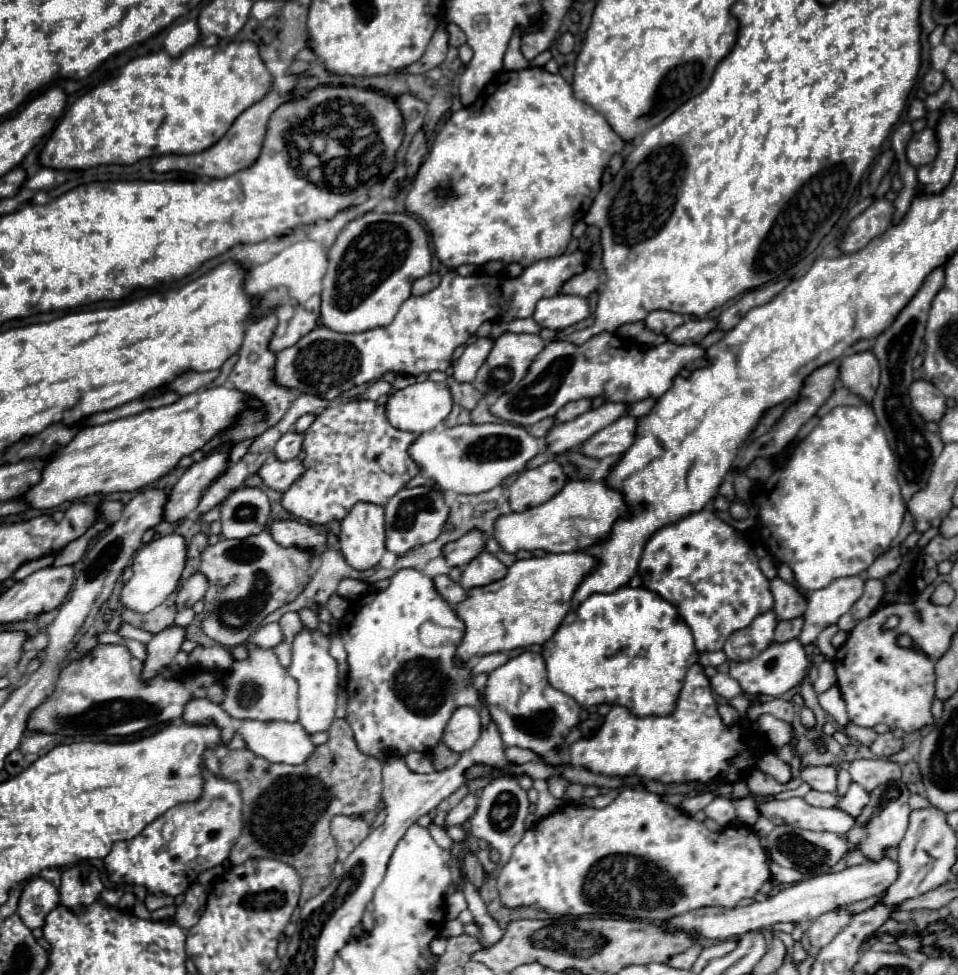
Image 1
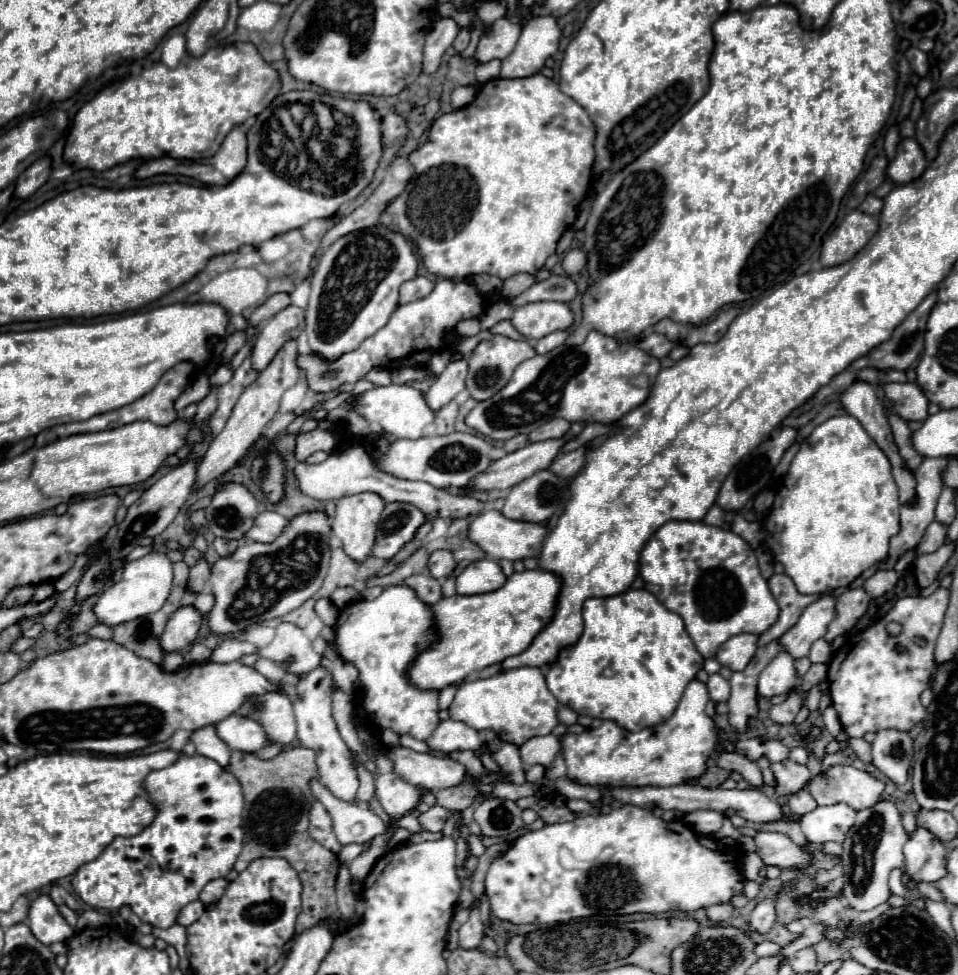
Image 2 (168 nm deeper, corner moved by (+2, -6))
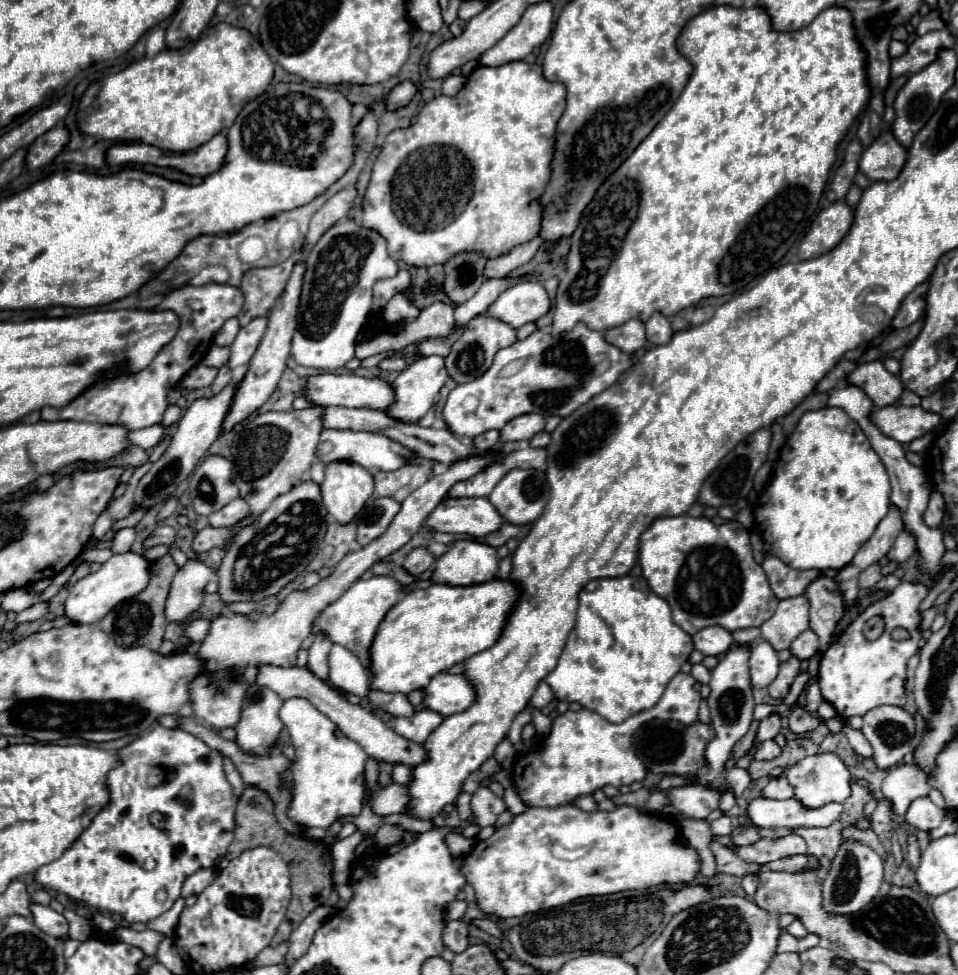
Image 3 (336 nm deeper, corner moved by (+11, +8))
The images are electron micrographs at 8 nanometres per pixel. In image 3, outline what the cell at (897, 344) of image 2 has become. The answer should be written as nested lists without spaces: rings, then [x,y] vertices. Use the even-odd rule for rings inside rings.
[[[927,282],[919,284],[901,304],[901,308],[897,310],[893,322],[891,322],[891,328],[893,330],[901,330],[901,328],[907,328],[911,326],[913,322],[919,320],[919,316],[923,314],[925,310],[925,296],[927,296]]]

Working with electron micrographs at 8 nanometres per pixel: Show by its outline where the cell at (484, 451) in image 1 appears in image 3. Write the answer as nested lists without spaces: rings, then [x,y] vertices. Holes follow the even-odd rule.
[[[323,430],[317,446],[317,456],[321,462],[355,462],[363,468],[375,472],[375,470],[399,470],[411,462],[411,458],[419,456],[415,450],[399,444],[397,440],[391,440],[385,434],[379,432],[351,432],[351,430]]]

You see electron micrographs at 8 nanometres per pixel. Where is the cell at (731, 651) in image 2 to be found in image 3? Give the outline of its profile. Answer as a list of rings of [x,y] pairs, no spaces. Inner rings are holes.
[[[709,626],[693,636],[693,644],[705,656],[719,656],[733,646],[733,634],[723,626]]]

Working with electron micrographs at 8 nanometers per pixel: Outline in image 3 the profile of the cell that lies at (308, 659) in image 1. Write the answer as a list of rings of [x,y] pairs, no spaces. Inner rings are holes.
[[[305,698],[285,700],[279,718],[289,730],[297,750],[297,760],[291,764],[289,772],[285,772],[285,778],[293,784],[289,816],[307,828],[327,828],[339,818],[357,816],[365,798],[363,770],[369,756]]]

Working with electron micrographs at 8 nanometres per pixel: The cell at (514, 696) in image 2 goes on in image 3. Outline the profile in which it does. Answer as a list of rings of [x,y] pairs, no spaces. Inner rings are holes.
[[[441,672],[431,678],[425,688],[425,706],[439,712],[441,716],[451,716],[467,710],[477,700],[477,690],[465,674]]]

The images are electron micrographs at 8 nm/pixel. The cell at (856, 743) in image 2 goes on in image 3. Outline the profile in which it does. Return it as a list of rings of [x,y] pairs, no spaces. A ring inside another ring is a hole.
[[[845,724],[841,732],[847,736],[847,740],[849,740],[851,748],[853,748],[853,750],[855,750],[859,756],[865,756],[865,758],[869,758],[869,756],[873,754],[873,750],[871,750],[871,746],[869,746],[867,738],[861,734],[861,730],[855,730],[855,728],[851,728],[849,724]]]

